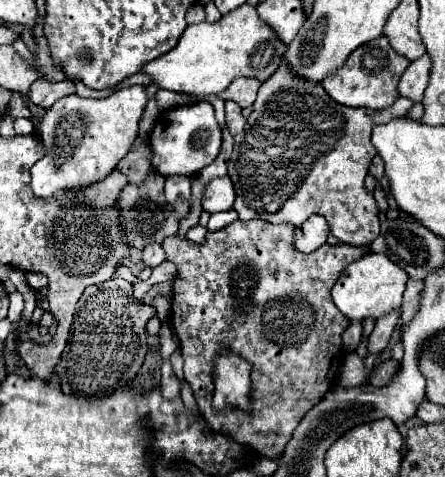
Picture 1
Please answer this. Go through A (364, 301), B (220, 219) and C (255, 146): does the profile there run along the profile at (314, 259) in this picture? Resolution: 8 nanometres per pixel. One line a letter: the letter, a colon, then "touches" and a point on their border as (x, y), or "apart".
A: touches (336, 282)
B: touches (223, 226)
C: touches (266, 221)

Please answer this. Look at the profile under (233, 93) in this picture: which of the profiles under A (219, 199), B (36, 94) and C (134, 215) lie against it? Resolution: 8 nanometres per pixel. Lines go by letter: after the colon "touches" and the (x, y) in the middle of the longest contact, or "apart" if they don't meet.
A: apart
B: apart
C: apart

